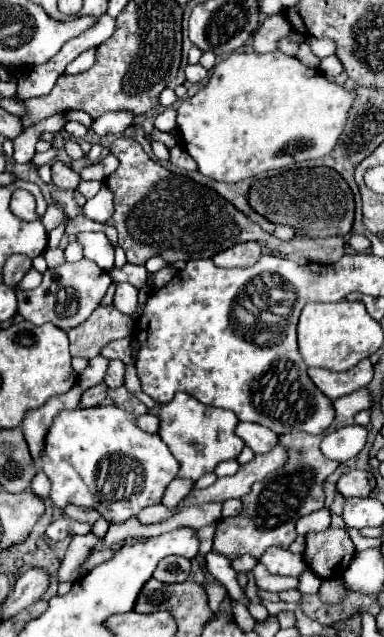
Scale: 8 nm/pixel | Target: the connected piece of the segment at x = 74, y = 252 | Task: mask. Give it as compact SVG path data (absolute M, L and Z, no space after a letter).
M70 241L70 245L64 249L64 257L66 257L66 261L70 261L70 263L76 263L76 261L80 261L84 255L82 255L82 249L80 249L80 245L78 245L76 241Z

